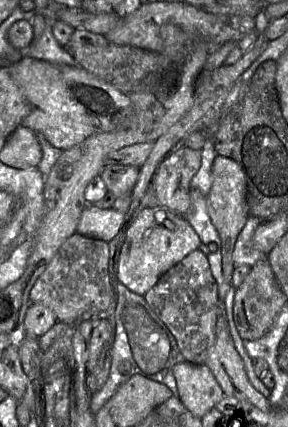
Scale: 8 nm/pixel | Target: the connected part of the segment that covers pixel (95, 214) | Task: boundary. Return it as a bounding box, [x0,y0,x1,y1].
[76,206,124,243]

